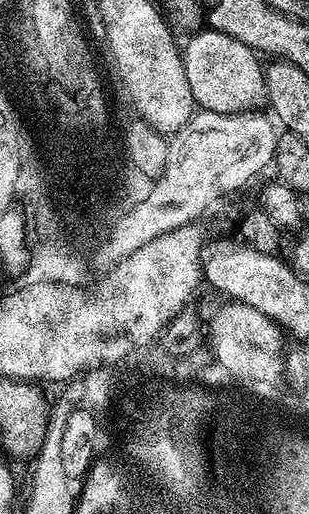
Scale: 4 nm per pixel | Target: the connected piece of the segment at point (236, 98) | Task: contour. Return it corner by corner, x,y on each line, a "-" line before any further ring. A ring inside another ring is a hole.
202,28
202,33
197,33
189,42
184,43
181,54
185,64
187,81
190,83
191,95
201,109
221,113
248,113
257,111
266,104
265,96
265,69
260,65
258,54
247,48
239,39
221,33
217,29

